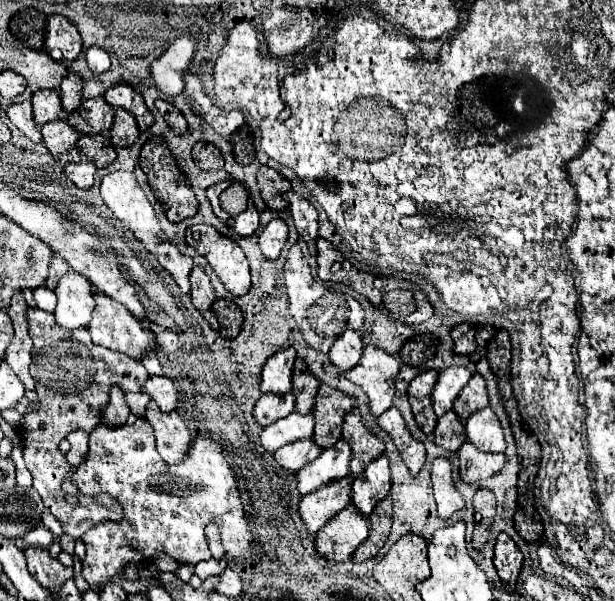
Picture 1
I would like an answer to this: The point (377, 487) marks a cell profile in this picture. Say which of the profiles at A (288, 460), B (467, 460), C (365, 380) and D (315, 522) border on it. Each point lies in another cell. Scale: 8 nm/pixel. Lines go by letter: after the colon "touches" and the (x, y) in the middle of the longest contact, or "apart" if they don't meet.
A: apart
B: apart
C: apart
D: touches (351, 491)

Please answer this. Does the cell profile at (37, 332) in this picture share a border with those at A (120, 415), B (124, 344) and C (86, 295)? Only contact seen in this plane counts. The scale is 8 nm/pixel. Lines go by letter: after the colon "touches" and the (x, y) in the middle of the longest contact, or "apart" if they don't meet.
A: touches (109, 398)
B: touches (110, 348)
C: touches (65, 326)

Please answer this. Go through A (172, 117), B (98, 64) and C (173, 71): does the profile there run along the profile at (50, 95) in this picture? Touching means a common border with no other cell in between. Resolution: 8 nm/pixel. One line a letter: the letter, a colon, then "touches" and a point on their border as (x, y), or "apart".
A: apart
B: apart
C: apart

